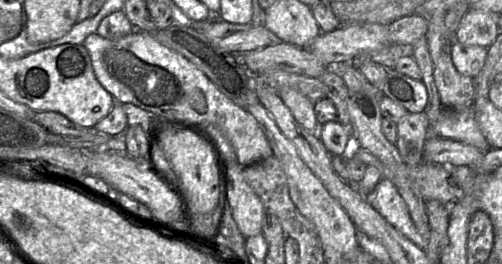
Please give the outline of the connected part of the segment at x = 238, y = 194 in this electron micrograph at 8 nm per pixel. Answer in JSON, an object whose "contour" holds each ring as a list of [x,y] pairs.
{"contour":[[[227,162],[226,201],[229,202],[237,226],[246,238],[262,233],[266,208],[261,198],[245,180],[243,166]]]}

